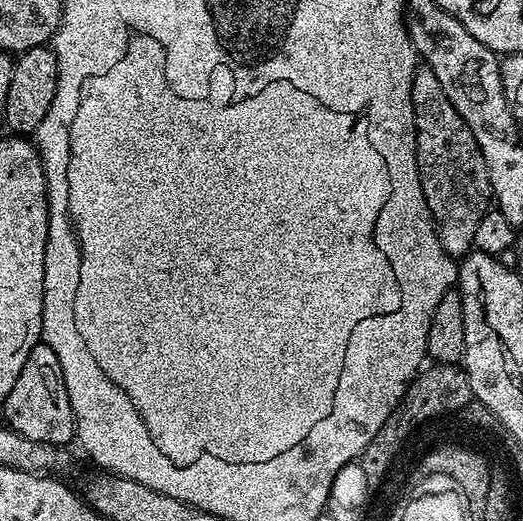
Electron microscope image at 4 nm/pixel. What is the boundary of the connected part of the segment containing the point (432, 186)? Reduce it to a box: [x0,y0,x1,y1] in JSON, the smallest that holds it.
[412,66,492,258]

